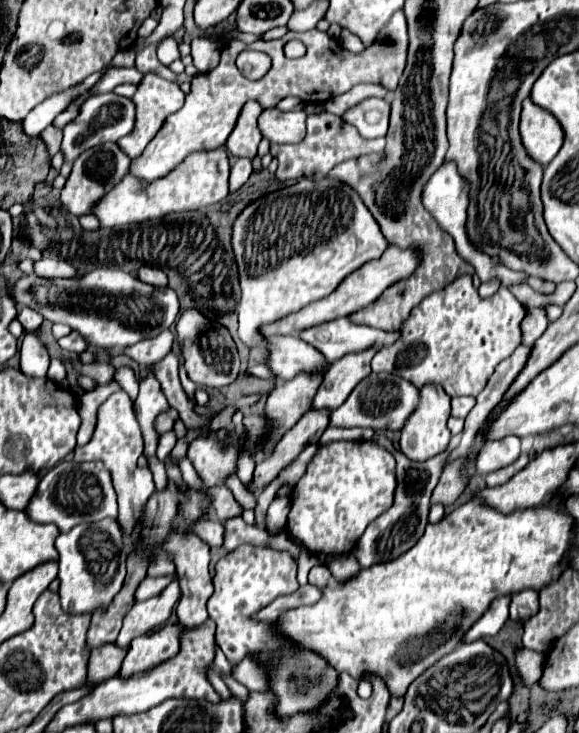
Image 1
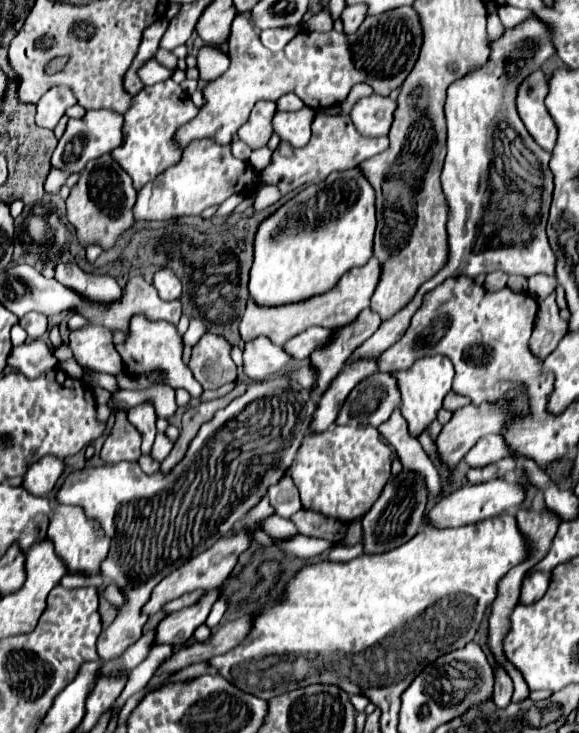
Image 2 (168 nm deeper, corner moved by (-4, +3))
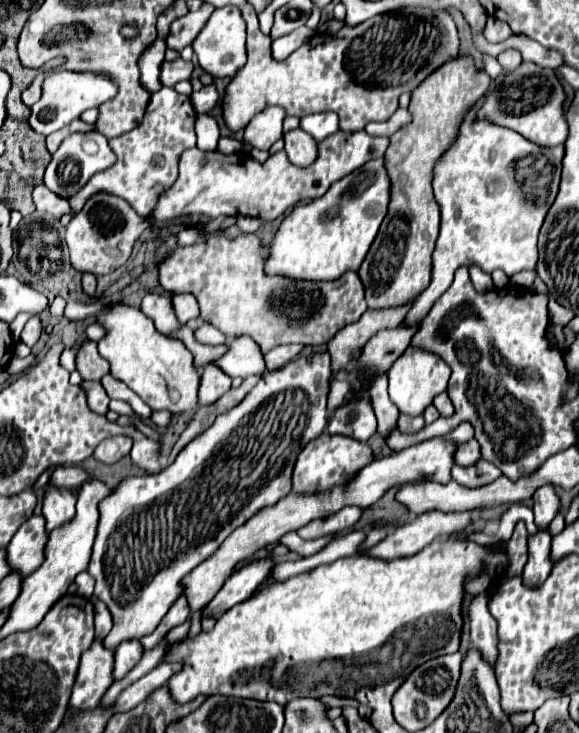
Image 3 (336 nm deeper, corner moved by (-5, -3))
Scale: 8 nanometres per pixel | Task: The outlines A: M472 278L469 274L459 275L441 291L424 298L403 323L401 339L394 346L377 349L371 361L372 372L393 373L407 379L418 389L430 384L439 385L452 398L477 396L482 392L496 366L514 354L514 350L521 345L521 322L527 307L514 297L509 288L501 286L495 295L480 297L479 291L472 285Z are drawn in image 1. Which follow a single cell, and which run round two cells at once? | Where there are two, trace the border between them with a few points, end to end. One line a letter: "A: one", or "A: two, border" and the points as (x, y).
A: one

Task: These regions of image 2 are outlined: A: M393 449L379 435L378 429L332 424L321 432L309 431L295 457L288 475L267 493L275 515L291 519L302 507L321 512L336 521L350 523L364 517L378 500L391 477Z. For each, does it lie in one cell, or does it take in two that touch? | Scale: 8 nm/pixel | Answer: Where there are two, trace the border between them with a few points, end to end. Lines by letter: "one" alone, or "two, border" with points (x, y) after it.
A: two, border (289, 474), (297, 490), (302, 506)

